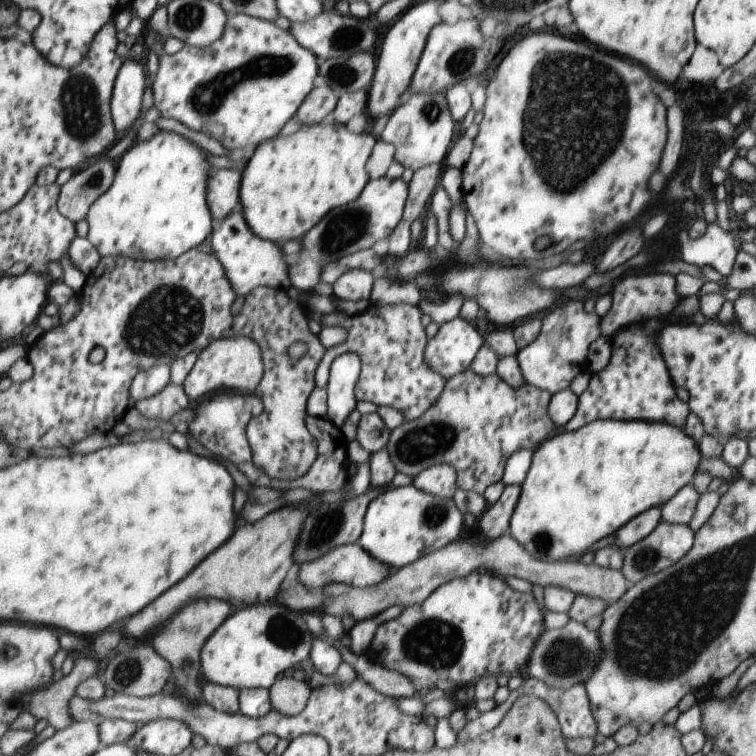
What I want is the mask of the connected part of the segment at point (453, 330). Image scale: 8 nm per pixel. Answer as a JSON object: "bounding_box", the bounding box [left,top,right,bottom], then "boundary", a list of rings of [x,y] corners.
{"bounding_box":[423,316,483,381],"boundary":[[[457,316],[441,324],[437,334],[429,338],[423,358],[432,371],[447,381],[468,369],[483,344],[473,324]]]}

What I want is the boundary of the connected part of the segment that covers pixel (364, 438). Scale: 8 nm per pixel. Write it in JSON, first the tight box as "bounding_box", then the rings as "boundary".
{"bounding_box":[354,412,391,454],"boundary":[[[375,412],[361,416],[354,440],[365,451],[373,454],[376,451],[381,451],[389,442],[390,437],[391,431],[386,428],[380,416]]]}

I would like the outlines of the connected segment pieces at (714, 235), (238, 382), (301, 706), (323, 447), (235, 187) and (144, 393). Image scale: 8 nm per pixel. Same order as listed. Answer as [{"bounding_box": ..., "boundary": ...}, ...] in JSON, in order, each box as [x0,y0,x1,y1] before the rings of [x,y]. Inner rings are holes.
[{"bounding_box":[681,223,736,277],"boundary":[[[716,223],[707,224],[705,232],[695,240],[681,242],[681,261],[696,267],[709,266],[721,276],[727,277],[735,261],[734,241],[736,232],[723,232]]]},{"bounding_box":[183,337,265,405],"boundary":[[[236,337],[235,339],[214,341],[208,349],[201,351],[196,366],[183,386],[195,405],[221,390],[229,390],[229,388],[253,395],[264,379],[265,365],[261,348],[252,339]]]},{"bounding_box":[270,673,312,717],"boundary":[[[288,673],[270,689],[273,707],[289,717],[302,714],[312,699],[312,690],[300,674]]]},{"bounding_box":[295,415,347,493],"boundary":[[[308,415],[305,424],[317,442],[318,458],[308,474],[295,480],[295,486],[315,493],[335,493],[347,478],[347,442],[339,432],[340,428],[325,418]],[[317,424],[323,424],[323,428],[317,428]]]},{"bounding_box":[208,168,242,224],"boundary":[[[212,168],[208,182],[208,204],[215,224],[226,219],[240,202],[242,175],[234,169]]]},{"bounding_box":[132,365,172,401],"boundary":[[[156,365],[146,368],[132,383],[132,398],[143,401],[160,394],[172,383],[172,368],[169,365]]]}]

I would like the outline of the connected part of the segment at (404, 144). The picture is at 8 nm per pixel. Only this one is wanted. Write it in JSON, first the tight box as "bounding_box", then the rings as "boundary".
{"bounding_box":[379,93,455,172],"boundary":[[[440,93],[413,94],[390,114],[379,138],[393,146],[394,161],[399,162],[403,169],[409,168],[415,172],[423,166],[441,164],[451,144],[453,130],[455,121]]]}

